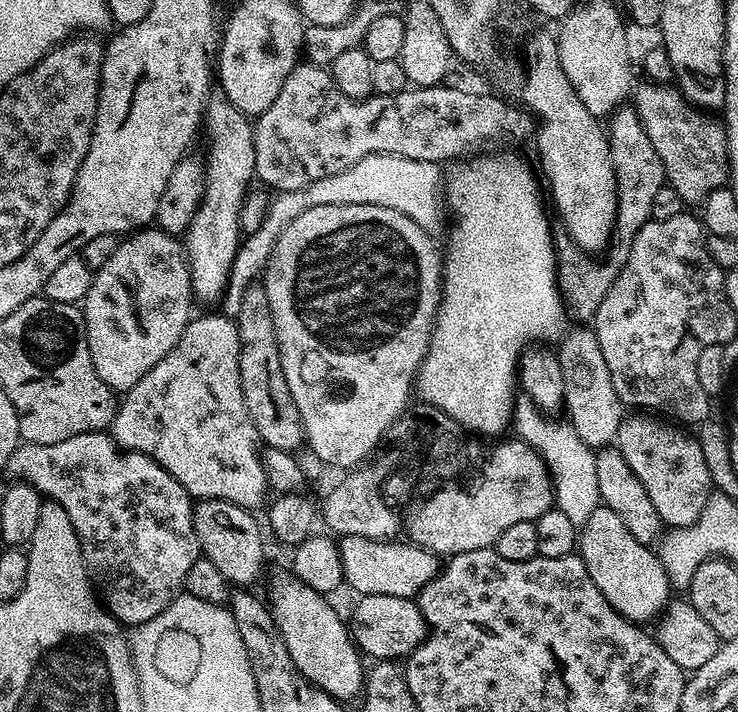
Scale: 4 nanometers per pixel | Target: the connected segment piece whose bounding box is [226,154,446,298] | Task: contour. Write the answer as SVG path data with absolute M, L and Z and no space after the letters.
M383 154L367 156L362 158L362 162L350 166L350 170L342 170L342 174L330 174L330 178L318 178L318 182L314 182L302 190L279 193L275 197L276 201L269 206L268 213L265 214L264 221L260 224L260 229L253 236L245 235L243 237L240 248L236 251L236 257L232 262L230 283L226 288L227 295L230 294L233 298L239 297L251 285L248 283L255 276L257 279L263 273L264 269L268 266L268 259L272 257L276 240L282 234L282 230L286 226L290 226L290 222L294 222L294 218L298 218L298 214L302 214L307 208L313 208L314 206L358 206L359 204L386 206L390 210L398 210L402 214L406 214L406 218L418 222L418 226L422 226L422 230L426 230L429 234L436 234L436 231L444 224L446 200L442 195L442 176L440 180L439 174L432 171L436 171L434 170L434 165L425 160L415 160L405 156L386 156Z

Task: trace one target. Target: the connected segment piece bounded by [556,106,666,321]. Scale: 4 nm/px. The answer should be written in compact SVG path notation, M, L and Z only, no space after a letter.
M620 106L612 112L606 124L608 141L610 142L610 158L616 175L616 231L610 244L612 250L612 265L608 260L595 260L596 256L589 254L585 249L573 243L568 238L562 239L558 244L558 263L556 274L558 287L562 293L565 305L572 307L572 312L582 319L591 321L596 315L602 298L610 290L612 281L616 279L617 266L623 264L624 257L628 255L628 246L642 230L647 220L652 219L652 207L654 206L654 194L665 187L664 167L650 142L650 138L644 129L644 123L636 113L635 107Z

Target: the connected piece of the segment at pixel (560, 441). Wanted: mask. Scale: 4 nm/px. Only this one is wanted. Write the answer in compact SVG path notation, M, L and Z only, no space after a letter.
M536 406L528 408L517 407L514 412L515 435L528 444L541 459L552 480L554 504L562 510L562 514L570 517L570 522L583 526L586 518L594 514L594 510L601 507L598 494L598 477L594 471L596 452L580 441L580 436L571 423L552 420L551 415L545 414Z

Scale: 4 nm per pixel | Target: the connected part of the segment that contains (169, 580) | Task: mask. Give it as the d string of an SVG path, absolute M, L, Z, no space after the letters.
M107 431L83 432L82 434L74 434L74 438L66 438L66 442L50 442L49 444L21 443L20 447L16 448L12 455L10 472L11 475L16 475L14 477L19 478L21 481L27 481L34 485L42 497L47 498L51 503L62 506L62 510L66 510L70 522L74 522L74 530L78 534L82 546L84 565L88 567L88 574L92 577L92 583L102 597L103 607L107 608L120 621L121 625L135 626L150 622L150 618L162 614L162 610L166 610L166 606L170 606L170 602L181 595L186 582L186 574L190 574L190 566L194 566L194 562L201 559L202 556L198 534L194 528L194 518L192 517L194 500L169 472L162 470L162 466L158 466L158 462L152 459L151 456L147 456L145 452L129 452L121 448Z

